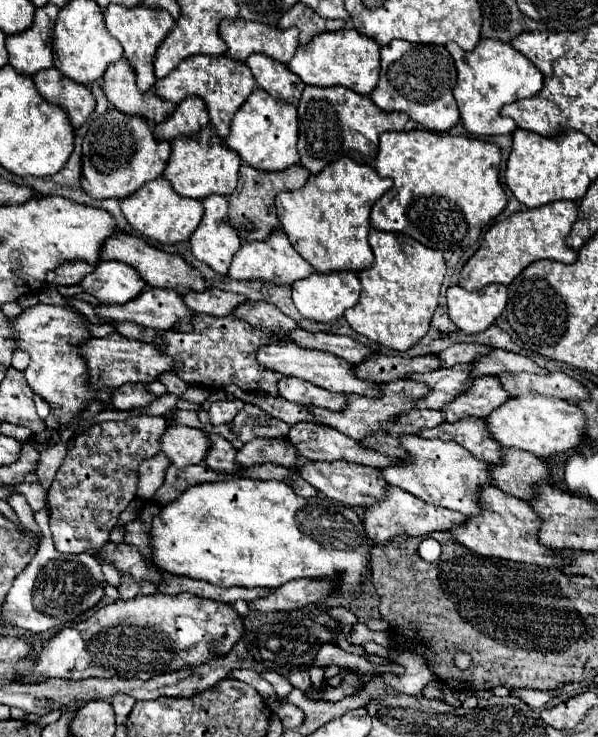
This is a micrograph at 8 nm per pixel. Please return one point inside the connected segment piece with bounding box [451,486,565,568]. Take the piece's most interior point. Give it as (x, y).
(507, 528)

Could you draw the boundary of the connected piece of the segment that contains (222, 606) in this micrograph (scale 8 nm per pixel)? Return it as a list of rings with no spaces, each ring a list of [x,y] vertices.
[[[161,592],[155,596],[137,596],[133,600],[117,600],[113,604],[107,604],[99,608],[99,612],[87,618],[85,622],[63,628],[43,646],[43,652],[33,662],[33,672],[65,680],[83,680],[91,676],[147,680],[157,674],[175,672],[187,666],[201,666],[213,658],[221,658],[229,654],[229,650],[239,642],[241,634],[243,634],[243,618],[233,610],[231,604],[197,598],[187,592],[177,596]]]

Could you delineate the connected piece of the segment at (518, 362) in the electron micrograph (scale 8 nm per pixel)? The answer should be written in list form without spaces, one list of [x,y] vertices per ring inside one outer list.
[[[491,350],[487,356],[483,356],[479,362],[473,364],[473,372],[475,378],[479,376],[497,376],[497,374],[519,374],[519,372],[533,372],[533,374],[549,374],[549,370],[539,368],[533,360],[521,356],[521,354],[513,354],[507,350]]]

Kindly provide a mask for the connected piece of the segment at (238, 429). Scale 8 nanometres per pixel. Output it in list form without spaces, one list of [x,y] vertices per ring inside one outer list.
[[[247,404],[233,420],[231,430],[237,438],[241,438],[243,442],[249,442],[253,438],[285,438],[289,428],[291,426],[281,422],[279,418],[273,418],[265,414],[261,408]]]

